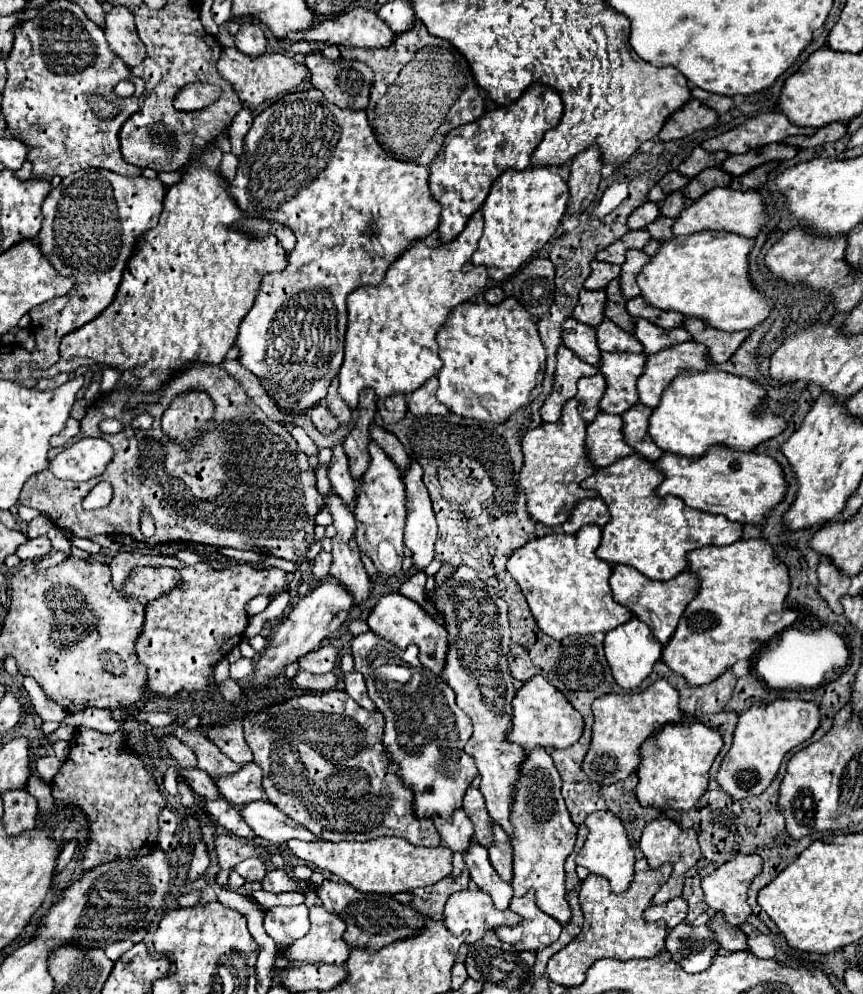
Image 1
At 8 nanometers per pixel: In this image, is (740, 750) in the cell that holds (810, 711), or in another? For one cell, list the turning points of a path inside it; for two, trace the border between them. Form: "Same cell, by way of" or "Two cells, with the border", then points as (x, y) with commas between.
Same cell, by way of (796, 706), (765, 733)

